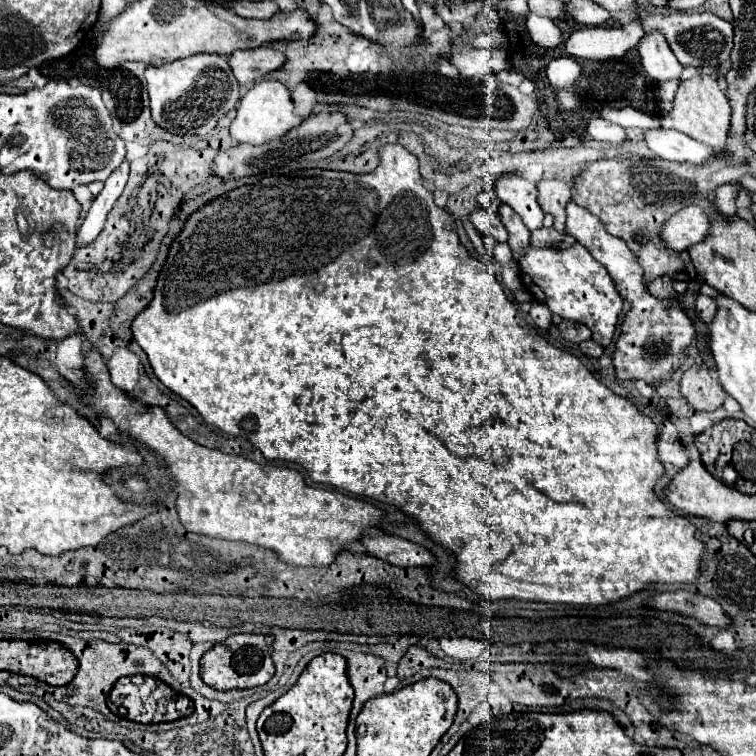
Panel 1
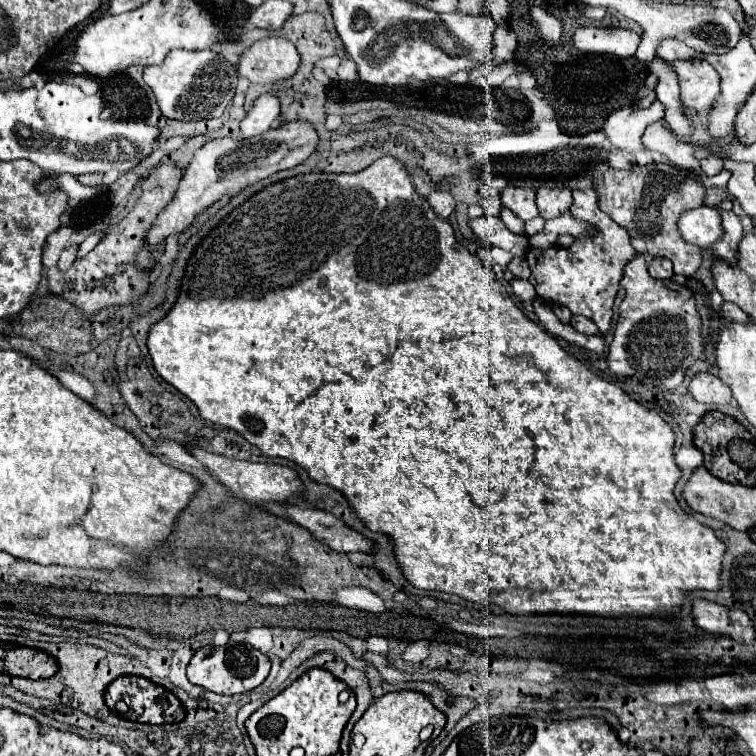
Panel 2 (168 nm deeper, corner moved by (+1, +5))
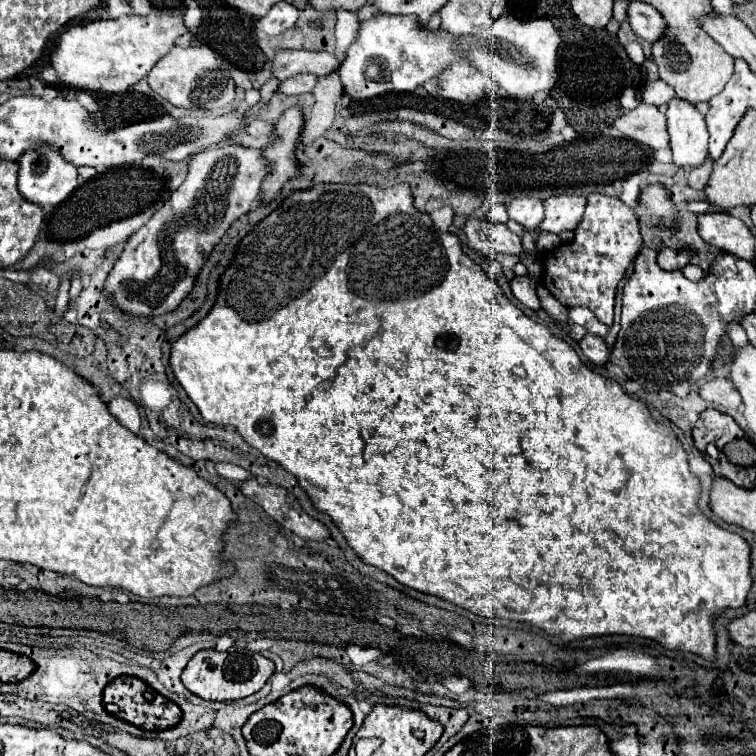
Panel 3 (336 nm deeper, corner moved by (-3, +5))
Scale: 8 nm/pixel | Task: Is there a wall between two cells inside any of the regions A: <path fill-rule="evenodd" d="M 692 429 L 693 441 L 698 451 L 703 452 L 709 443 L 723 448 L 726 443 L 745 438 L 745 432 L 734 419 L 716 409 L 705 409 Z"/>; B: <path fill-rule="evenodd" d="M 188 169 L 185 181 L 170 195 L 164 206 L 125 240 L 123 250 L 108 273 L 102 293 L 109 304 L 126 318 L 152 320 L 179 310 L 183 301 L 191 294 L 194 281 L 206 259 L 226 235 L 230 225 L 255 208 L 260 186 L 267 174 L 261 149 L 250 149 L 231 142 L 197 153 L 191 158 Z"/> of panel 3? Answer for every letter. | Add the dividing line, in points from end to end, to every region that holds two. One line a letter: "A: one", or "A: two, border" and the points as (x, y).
A: one
B: one

